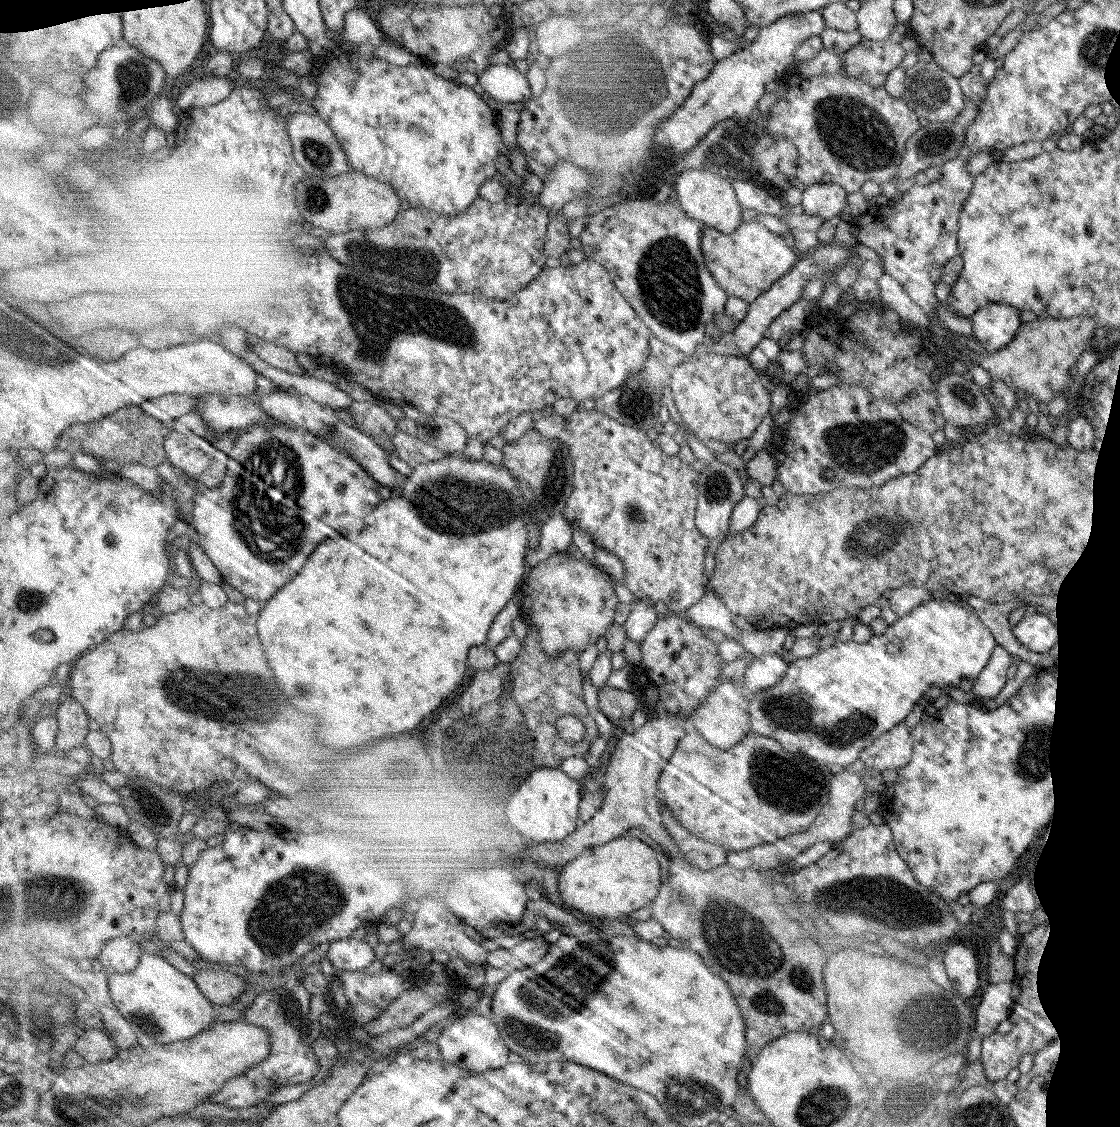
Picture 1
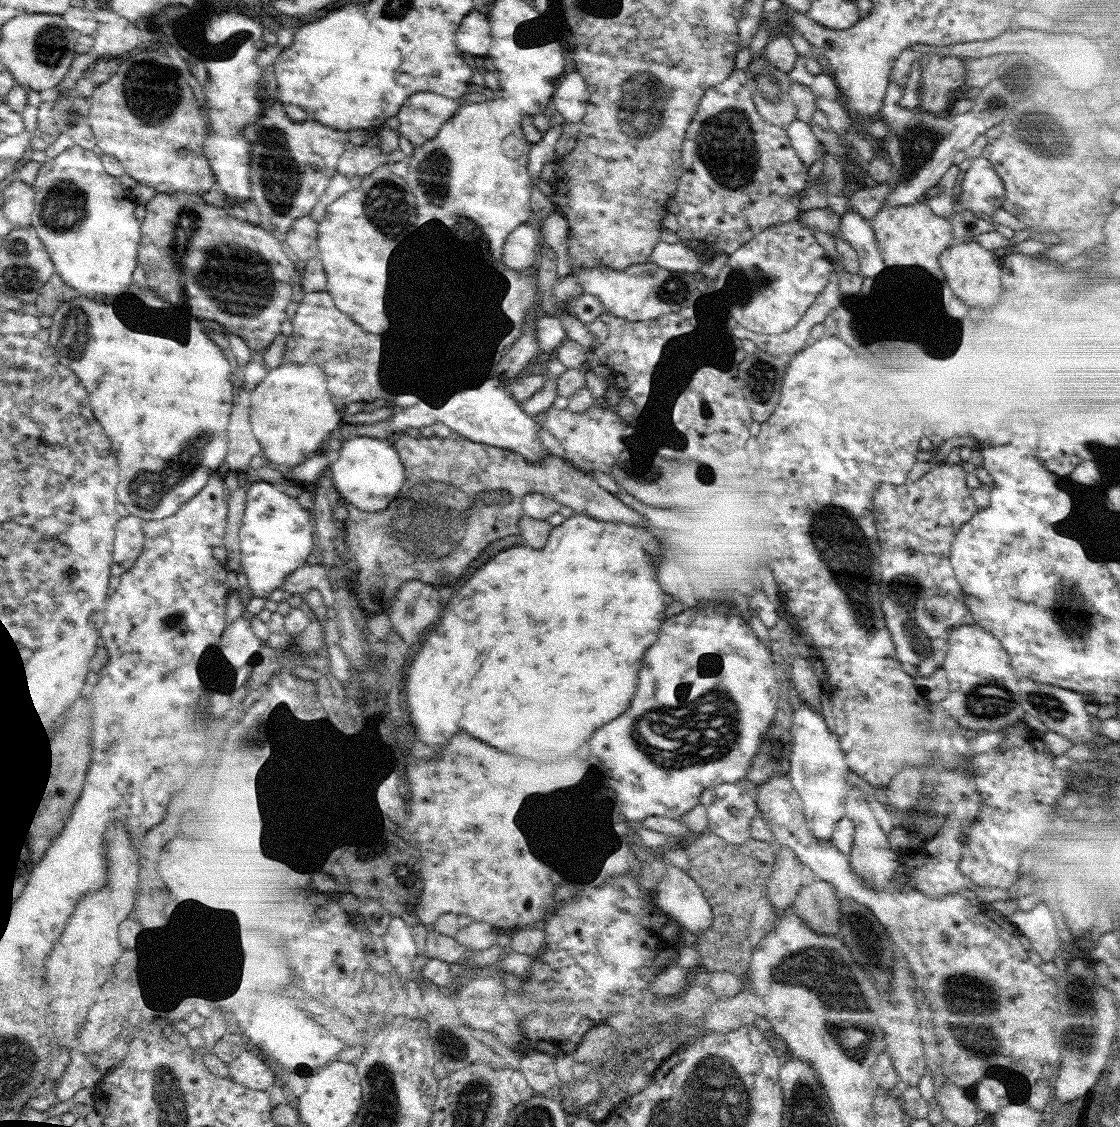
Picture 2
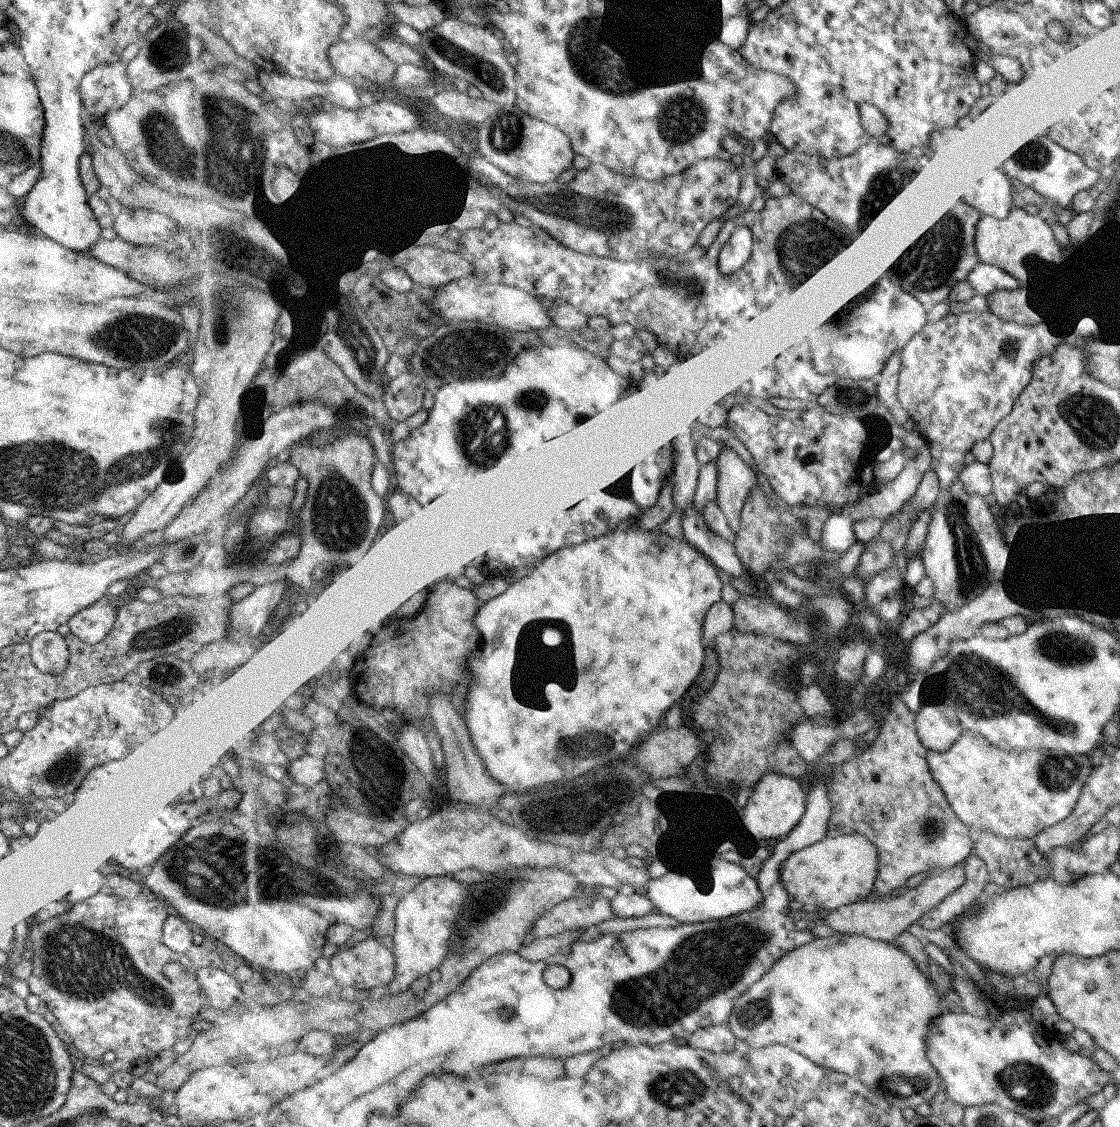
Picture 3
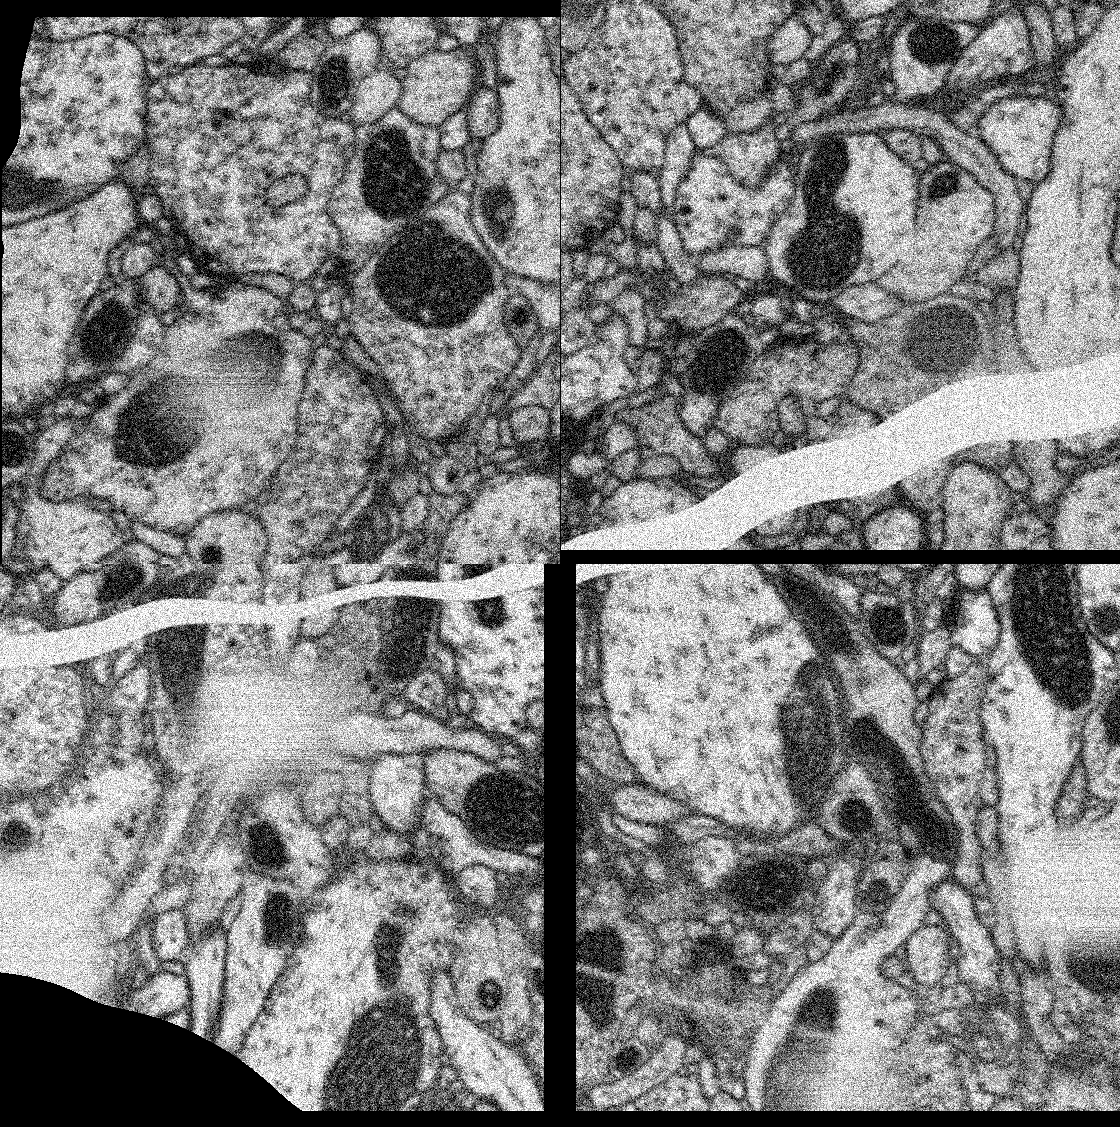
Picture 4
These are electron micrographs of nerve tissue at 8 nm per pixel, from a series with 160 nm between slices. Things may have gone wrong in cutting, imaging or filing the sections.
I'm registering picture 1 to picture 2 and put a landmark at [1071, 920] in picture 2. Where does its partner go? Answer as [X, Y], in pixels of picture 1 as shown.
[84, 116]

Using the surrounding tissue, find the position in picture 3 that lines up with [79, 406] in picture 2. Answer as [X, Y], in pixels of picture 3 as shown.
[844, 1077]

